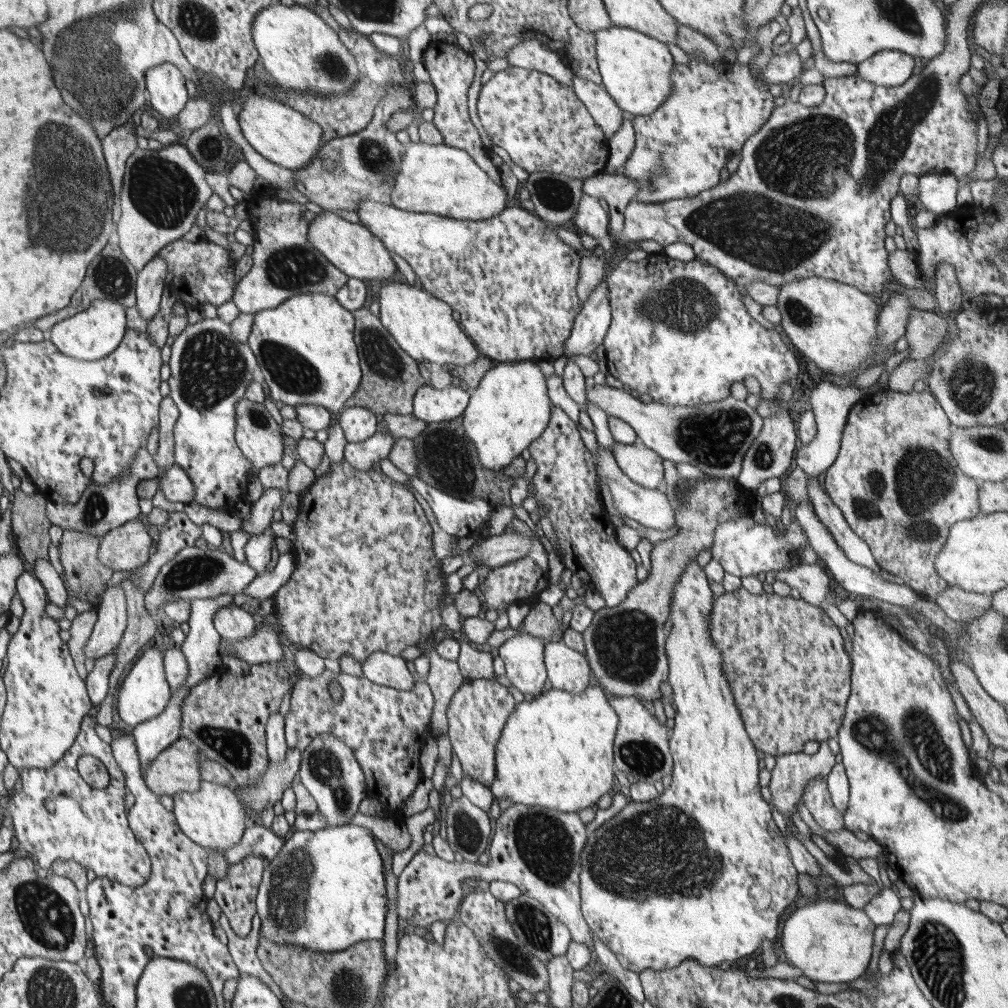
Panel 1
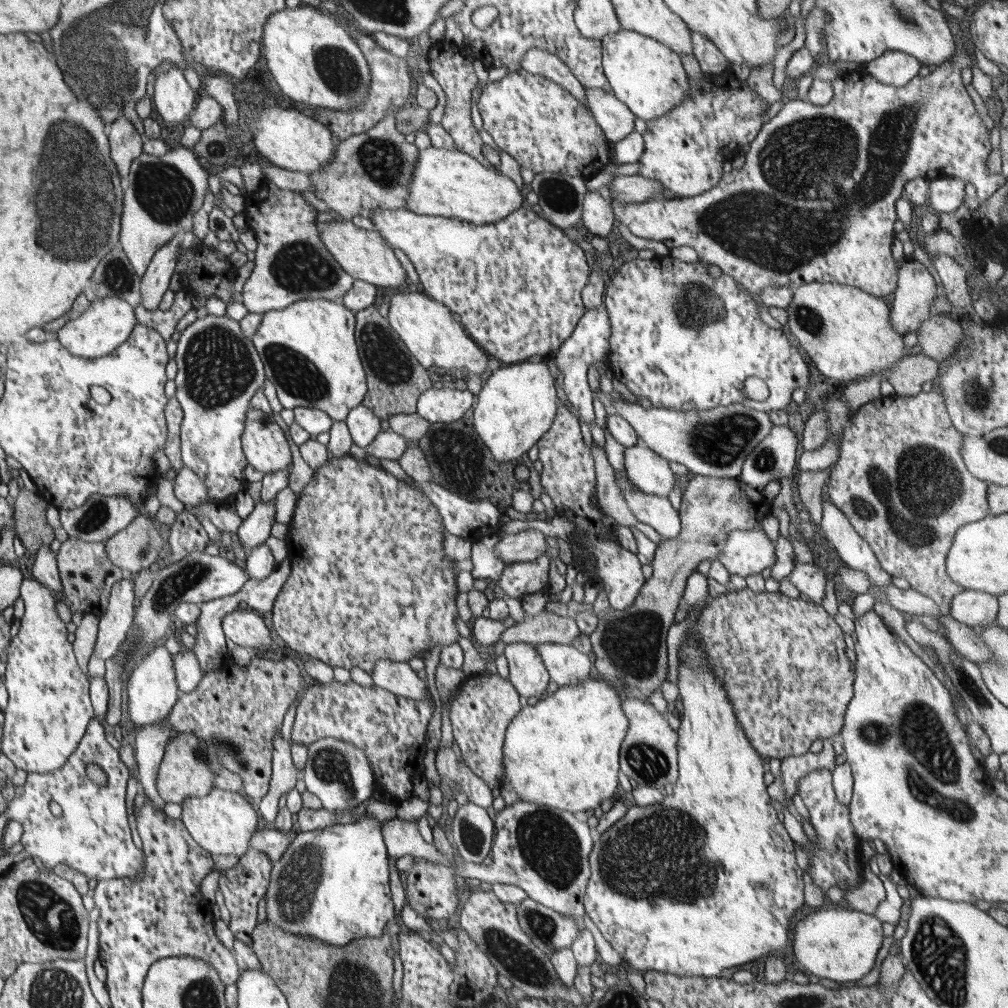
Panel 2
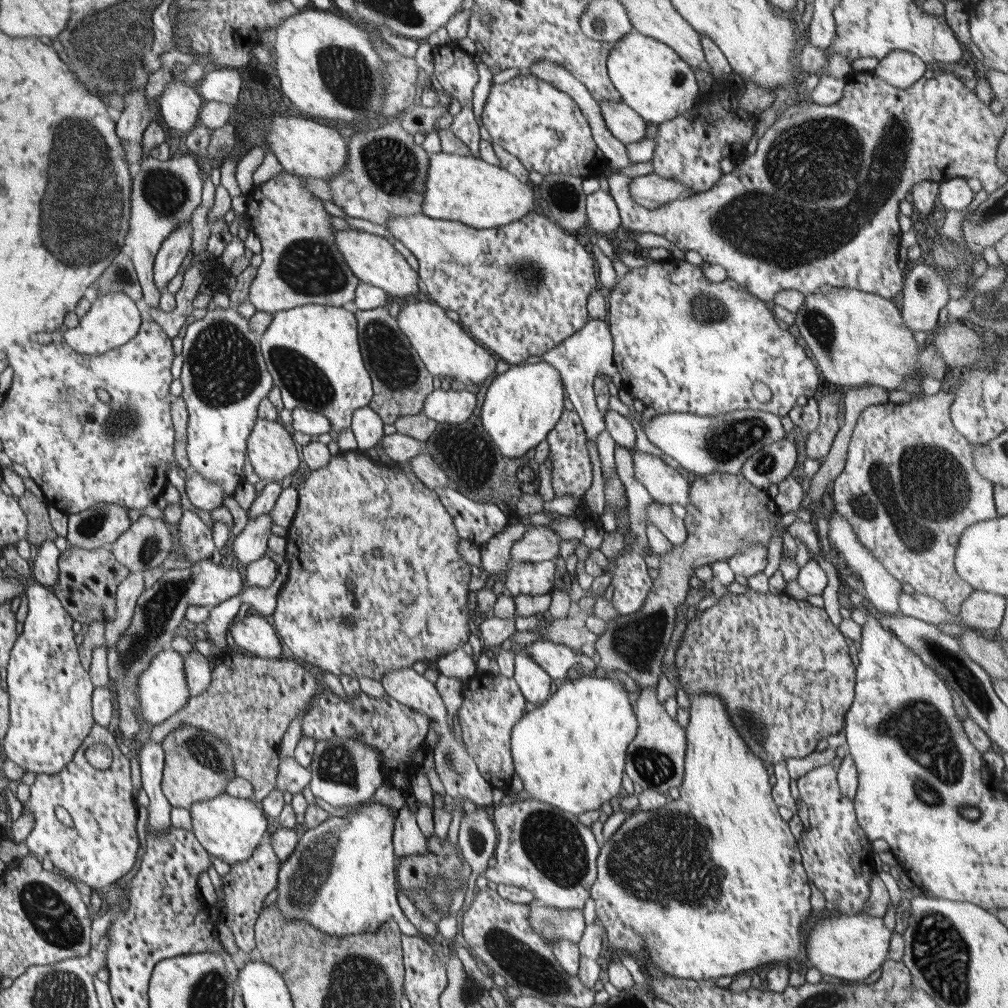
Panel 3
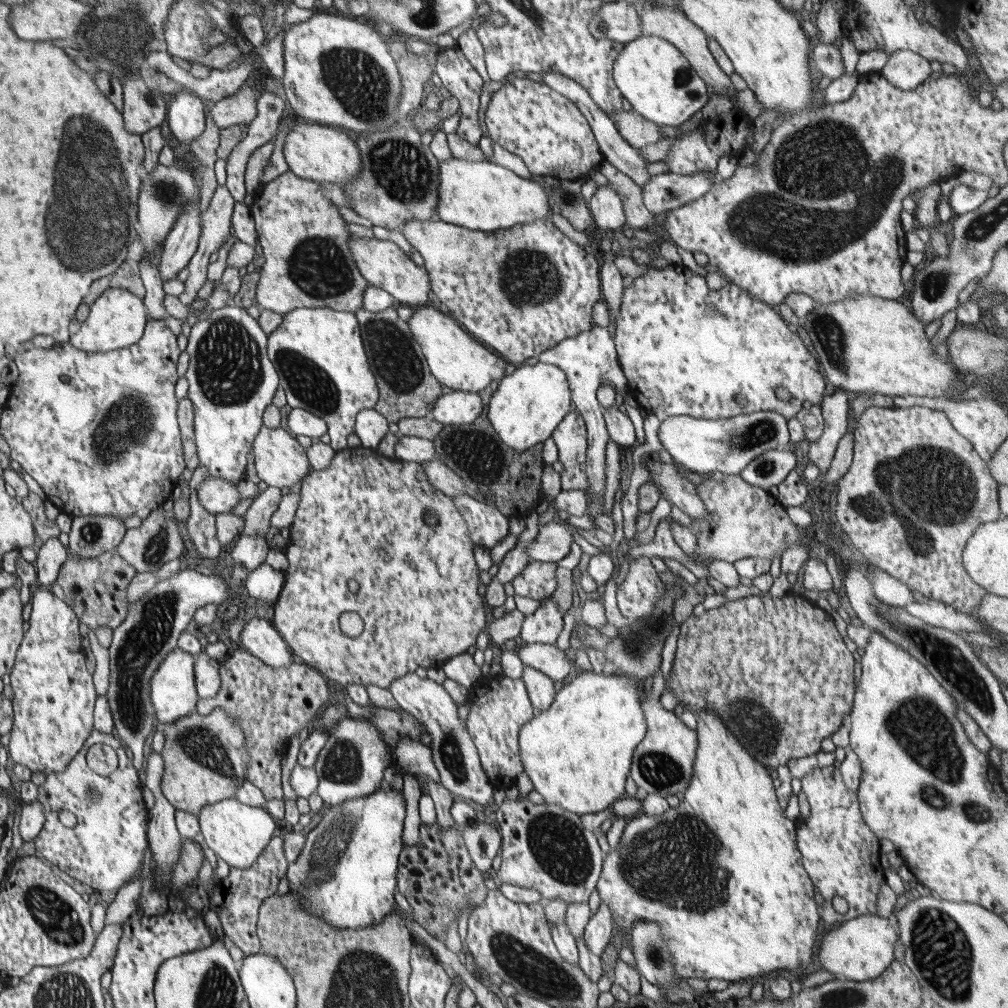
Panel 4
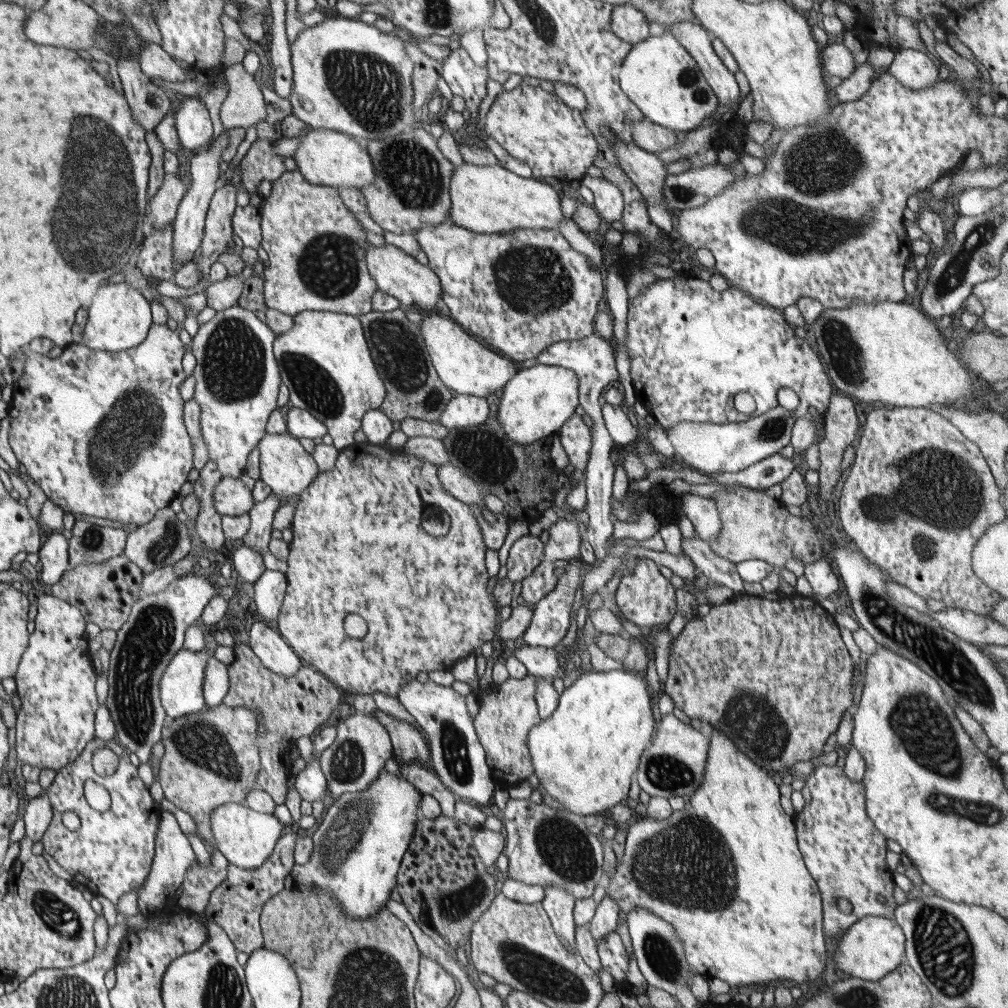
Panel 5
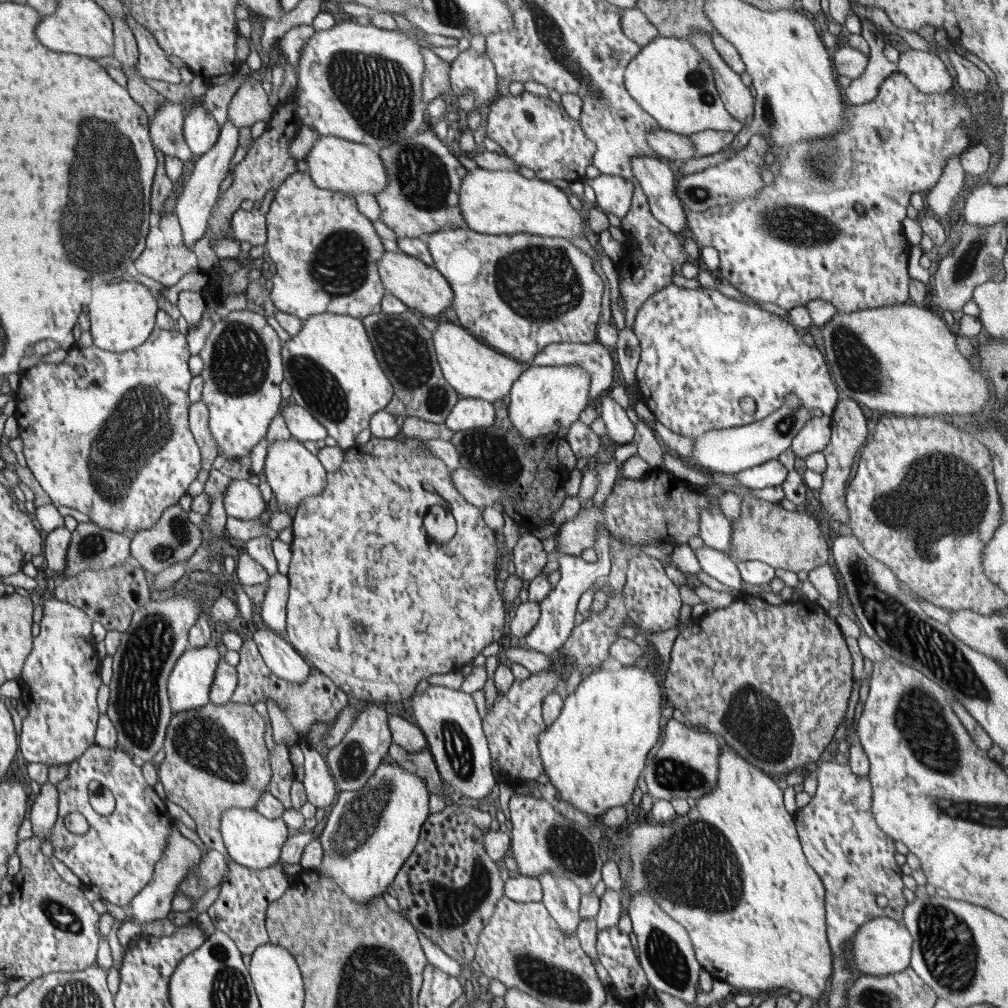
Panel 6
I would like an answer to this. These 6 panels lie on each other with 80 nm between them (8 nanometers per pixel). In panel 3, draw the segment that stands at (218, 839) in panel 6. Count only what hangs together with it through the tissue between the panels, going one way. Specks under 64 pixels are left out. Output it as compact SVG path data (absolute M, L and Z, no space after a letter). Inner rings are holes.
M184 726L169 732L163 741L165 755L161 789L172 806L190 809L195 802L212 800L219 794L229 794L229 782L237 778L230 746L215 734L194 726Z

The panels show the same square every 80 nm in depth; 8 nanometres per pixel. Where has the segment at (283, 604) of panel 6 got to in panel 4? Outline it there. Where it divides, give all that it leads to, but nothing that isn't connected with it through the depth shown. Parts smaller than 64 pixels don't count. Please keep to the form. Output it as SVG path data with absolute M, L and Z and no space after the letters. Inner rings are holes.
M266 562L250 572L245 581L249 596L257 602L263 602L260 609L265 615L273 610L284 583L285 575Z

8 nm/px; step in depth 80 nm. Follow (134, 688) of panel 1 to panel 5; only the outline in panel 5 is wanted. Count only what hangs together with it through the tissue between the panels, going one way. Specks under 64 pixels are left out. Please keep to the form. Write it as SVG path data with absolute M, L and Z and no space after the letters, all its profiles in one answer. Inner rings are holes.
M182 649L167 666L160 682L162 708L168 719L178 719L204 709L204 672L210 654Z

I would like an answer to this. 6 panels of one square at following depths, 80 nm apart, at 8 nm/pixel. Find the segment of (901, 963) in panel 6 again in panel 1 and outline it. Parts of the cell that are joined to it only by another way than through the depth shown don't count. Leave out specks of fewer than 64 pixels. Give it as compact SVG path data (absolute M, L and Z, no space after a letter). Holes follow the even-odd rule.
M820 897L795 908L782 922L782 950L790 965L803 970L804 976L814 983L850 983L864 974L872 960L876 927L862 909Z

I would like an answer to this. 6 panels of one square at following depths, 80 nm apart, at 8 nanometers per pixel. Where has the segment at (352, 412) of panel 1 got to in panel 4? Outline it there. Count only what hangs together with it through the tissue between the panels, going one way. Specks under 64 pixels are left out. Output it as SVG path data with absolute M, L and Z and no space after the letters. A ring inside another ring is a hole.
M364 409L356 415L354 433L360 438L363 447L376 450L382 438L389 432L388 424L387 418L376 412L376 409Z

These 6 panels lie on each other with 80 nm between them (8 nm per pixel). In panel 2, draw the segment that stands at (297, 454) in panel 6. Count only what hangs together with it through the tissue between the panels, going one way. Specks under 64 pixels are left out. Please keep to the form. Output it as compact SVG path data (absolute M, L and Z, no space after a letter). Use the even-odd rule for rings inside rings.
M249 408L243 443L250 466L264 475L287 470L292 464L284 430L264 410Z

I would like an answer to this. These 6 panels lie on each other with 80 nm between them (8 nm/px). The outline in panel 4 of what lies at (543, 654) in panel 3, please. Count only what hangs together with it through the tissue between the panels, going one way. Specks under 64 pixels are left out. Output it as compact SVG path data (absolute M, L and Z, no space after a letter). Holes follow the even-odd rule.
M526 644L517 654L525 666L539 670L554 682L568 681L572 676L574 662L556 644Z

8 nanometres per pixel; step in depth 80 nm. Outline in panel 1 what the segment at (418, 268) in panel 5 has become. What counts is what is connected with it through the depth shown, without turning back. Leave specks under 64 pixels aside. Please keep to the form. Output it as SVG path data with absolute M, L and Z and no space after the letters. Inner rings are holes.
M331 211L316 214L314 220L308 224L308 242L315 250L319 250L330 264L349 278L382 282L395 280L397 266L390 257L390 251L360 223L348 222Z

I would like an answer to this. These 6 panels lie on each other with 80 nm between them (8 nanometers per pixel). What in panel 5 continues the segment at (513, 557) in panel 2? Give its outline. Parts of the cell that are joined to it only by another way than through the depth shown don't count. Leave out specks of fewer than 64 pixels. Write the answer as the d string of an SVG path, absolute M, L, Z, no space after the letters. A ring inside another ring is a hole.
M560 518L554 523L549 532L549 541L545 544L545 560L567 561L571 558L580 557L580 544L583 534L580 533L578 521Z

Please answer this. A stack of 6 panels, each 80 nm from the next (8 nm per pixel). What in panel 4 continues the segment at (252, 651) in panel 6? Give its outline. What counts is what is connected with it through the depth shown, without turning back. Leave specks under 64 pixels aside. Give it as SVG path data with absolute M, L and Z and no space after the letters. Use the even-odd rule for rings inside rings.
M240 642L232 645L228 661L220 663L220 691L214 698L202 698L197 703L197 709L194 713L200 716L206 716L214 712L214 710L224 710L230 718L241 726L245 734L245 748L248 752L250 765L247 766L245 772L245 780L257 786L263 793L267 800L274 800L274 798L284 798L282 793L282 758L286 752L287 742L290 736L299 734L304 728L310 729L310 725L322 715L322 709L333 701L330 697L329 681L324 678L316 669L304 664L293 663L288 666L285 673L281 673L265 662L262 662L256 655L250 654Z

